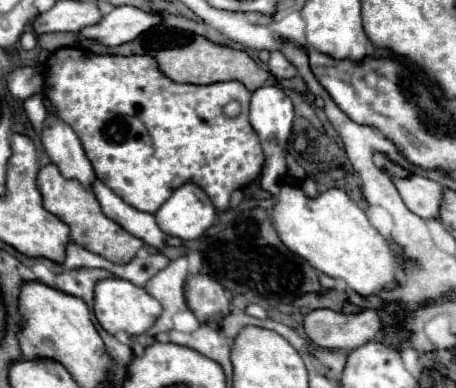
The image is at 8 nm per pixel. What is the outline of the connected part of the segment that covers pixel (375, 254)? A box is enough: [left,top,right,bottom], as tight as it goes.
[271,185,409,297]

